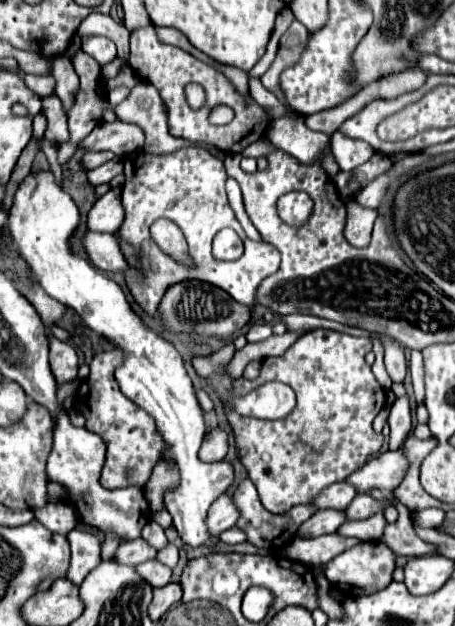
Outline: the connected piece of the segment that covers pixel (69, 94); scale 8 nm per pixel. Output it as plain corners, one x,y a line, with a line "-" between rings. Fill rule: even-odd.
59,55
55,57
53,61
53,75
55,75
55,95
63,101
63,107
65,111
69,109
69,105
73,103
73,93
77,91
77,85
79,85
79,77
71,65
71,59
65,57
65,55

